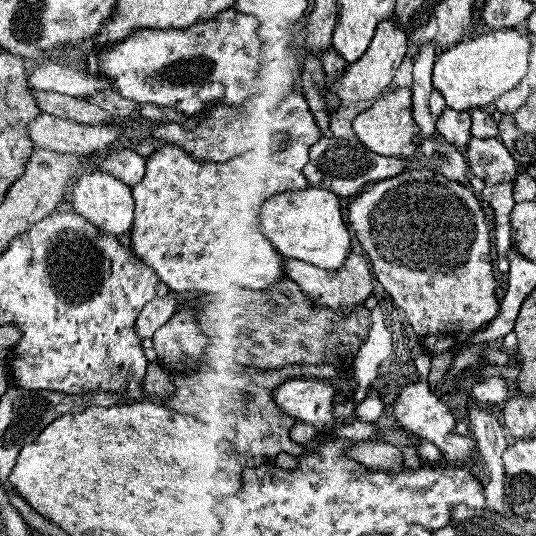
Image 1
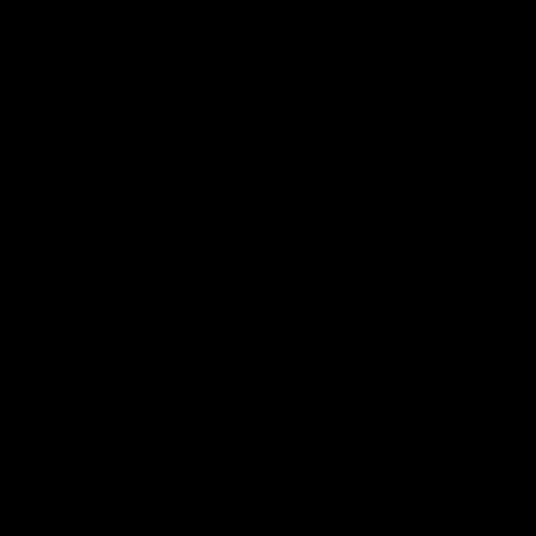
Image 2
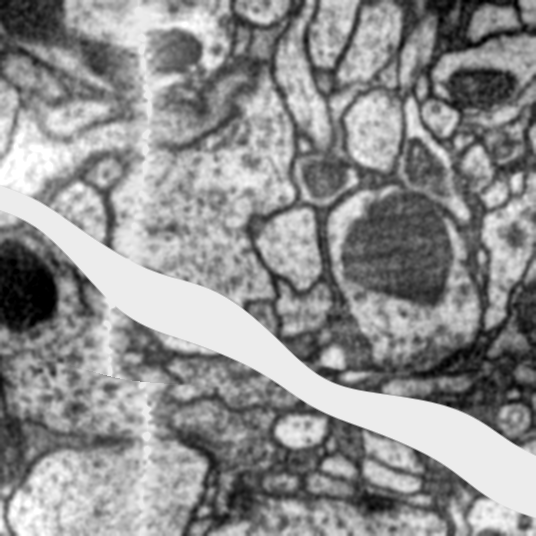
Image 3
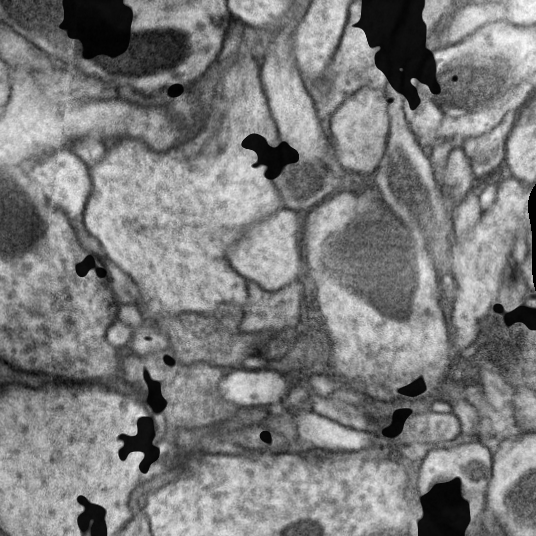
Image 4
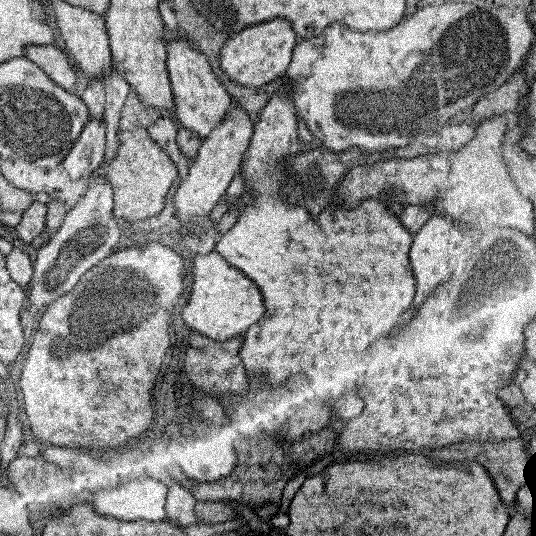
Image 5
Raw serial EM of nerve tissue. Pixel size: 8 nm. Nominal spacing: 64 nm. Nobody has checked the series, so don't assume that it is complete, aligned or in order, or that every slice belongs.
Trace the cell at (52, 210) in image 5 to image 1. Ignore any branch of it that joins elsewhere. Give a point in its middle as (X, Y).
(486, 125)

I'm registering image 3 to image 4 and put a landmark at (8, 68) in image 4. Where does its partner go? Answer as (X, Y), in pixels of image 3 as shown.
(12, 88)

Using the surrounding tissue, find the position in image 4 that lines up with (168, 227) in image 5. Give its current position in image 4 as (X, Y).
(334, 181)

